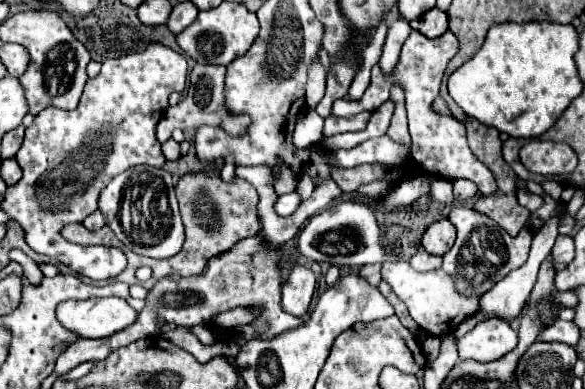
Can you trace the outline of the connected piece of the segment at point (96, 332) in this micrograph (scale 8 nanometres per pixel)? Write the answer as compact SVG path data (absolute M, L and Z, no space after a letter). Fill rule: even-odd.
M89 298L89 300L67 300L57 306L57 318L69 330L75 330L81 338L105 338L137 320L137 310L133 310L123 298Z

